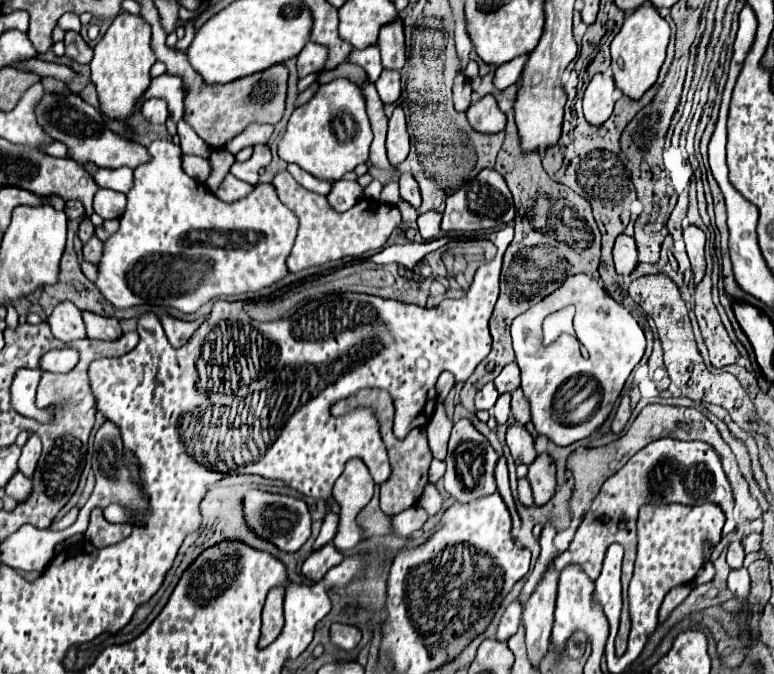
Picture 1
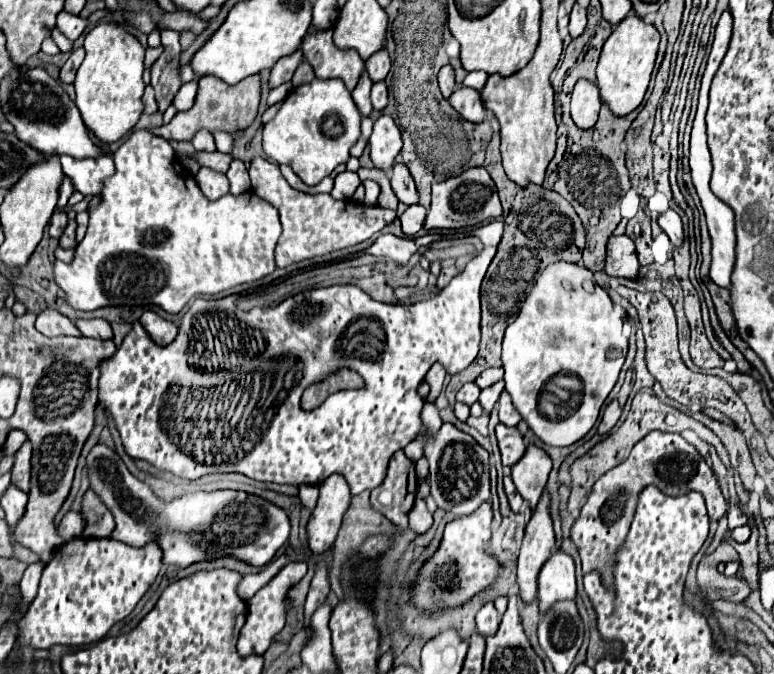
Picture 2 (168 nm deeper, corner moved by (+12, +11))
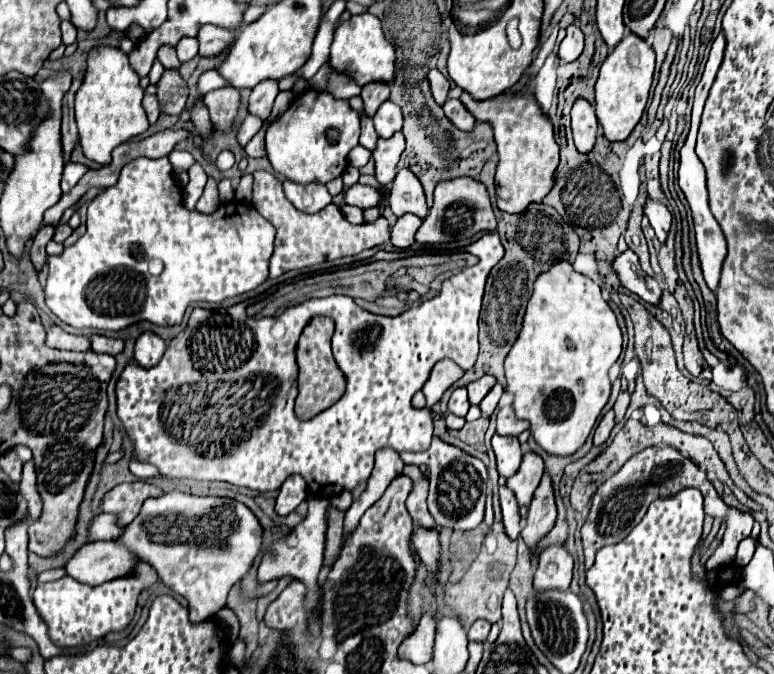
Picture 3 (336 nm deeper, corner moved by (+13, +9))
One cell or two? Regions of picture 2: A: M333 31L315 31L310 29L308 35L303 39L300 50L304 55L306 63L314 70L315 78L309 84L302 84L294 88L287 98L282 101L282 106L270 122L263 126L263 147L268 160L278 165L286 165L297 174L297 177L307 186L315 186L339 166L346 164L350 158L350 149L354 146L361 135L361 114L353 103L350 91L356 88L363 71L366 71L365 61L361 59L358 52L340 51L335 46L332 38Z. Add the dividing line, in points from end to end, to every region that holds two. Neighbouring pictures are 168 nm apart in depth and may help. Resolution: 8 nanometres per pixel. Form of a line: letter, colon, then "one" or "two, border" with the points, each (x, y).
A: two, border (315, 77), (323, 79), (338, 78), (350, 90)

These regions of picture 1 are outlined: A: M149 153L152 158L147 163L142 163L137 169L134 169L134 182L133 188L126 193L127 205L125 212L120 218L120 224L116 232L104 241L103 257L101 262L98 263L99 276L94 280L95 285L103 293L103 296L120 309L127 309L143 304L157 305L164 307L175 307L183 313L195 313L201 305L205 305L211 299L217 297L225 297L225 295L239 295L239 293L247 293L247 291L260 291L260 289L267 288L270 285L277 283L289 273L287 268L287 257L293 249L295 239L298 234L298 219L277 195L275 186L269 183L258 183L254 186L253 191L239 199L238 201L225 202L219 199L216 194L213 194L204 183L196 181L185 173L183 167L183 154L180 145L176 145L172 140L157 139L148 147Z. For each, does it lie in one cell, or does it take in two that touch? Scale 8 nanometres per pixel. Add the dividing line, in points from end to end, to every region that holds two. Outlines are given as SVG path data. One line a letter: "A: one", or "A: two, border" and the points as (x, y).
A: one

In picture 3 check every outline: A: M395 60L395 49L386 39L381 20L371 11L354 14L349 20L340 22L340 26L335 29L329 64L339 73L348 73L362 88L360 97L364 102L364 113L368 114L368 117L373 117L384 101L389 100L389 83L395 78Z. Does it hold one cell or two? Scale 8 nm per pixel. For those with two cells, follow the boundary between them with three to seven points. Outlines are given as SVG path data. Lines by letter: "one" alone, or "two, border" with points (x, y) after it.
A: two, border (388, 83), (375, 80), (361, 87)

